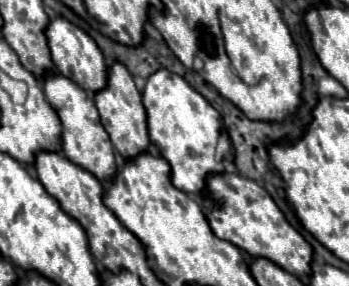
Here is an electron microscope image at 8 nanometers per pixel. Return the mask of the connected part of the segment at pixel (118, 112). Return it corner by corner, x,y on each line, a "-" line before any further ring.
115,60
111,66
107,66
107,84
105,88
95,92
95,106
101,116
101,124
111,136
113,146
119,150
123,158
135,156
137,152
147,150
149,136
147,136
147,120
145,120
145,108
141,104
141,92
135,88
133,76
129,74
127,66
119,60

